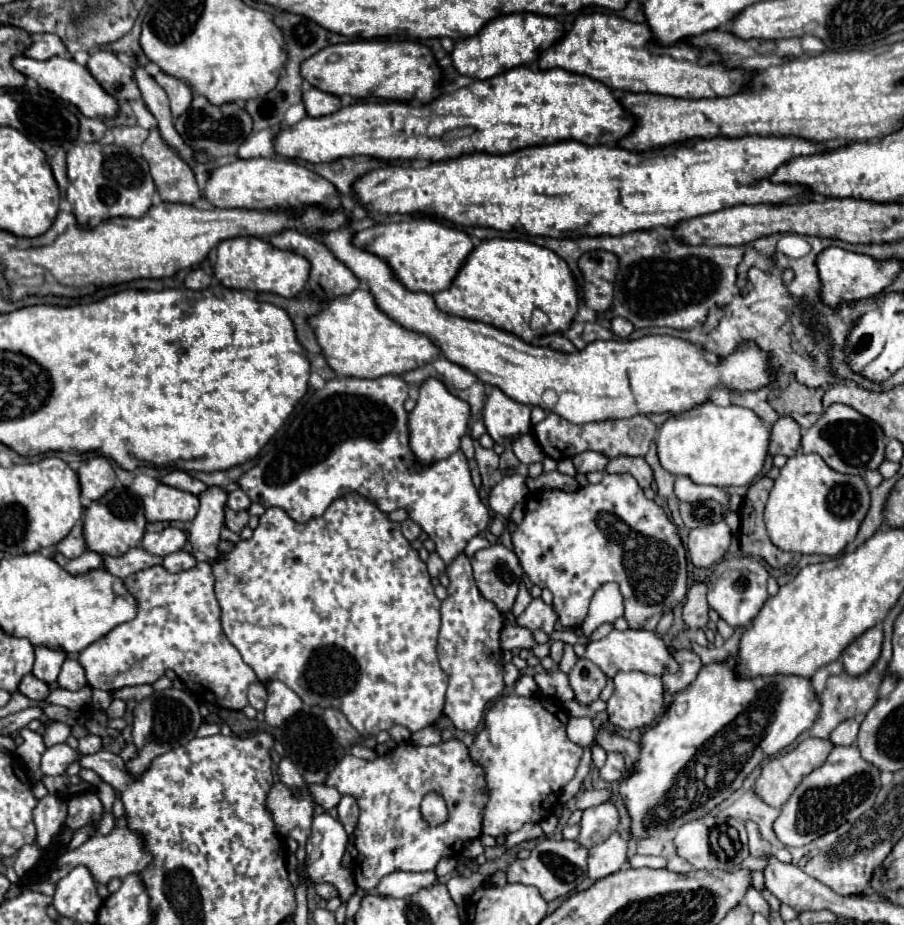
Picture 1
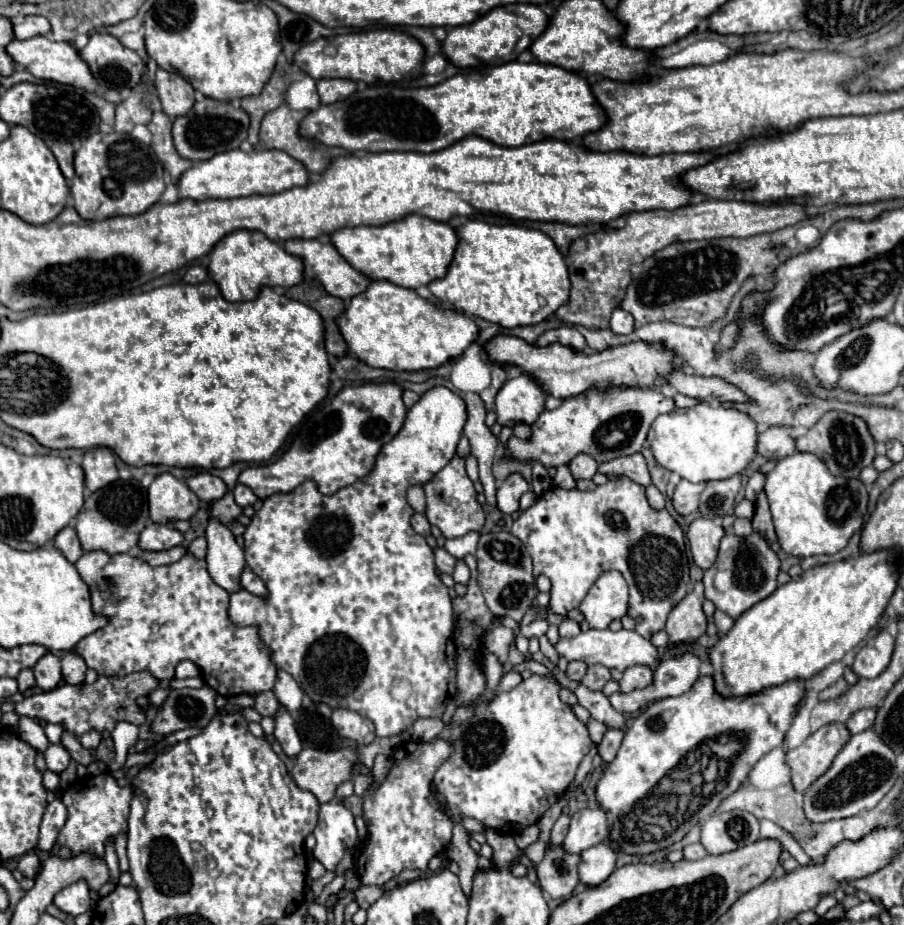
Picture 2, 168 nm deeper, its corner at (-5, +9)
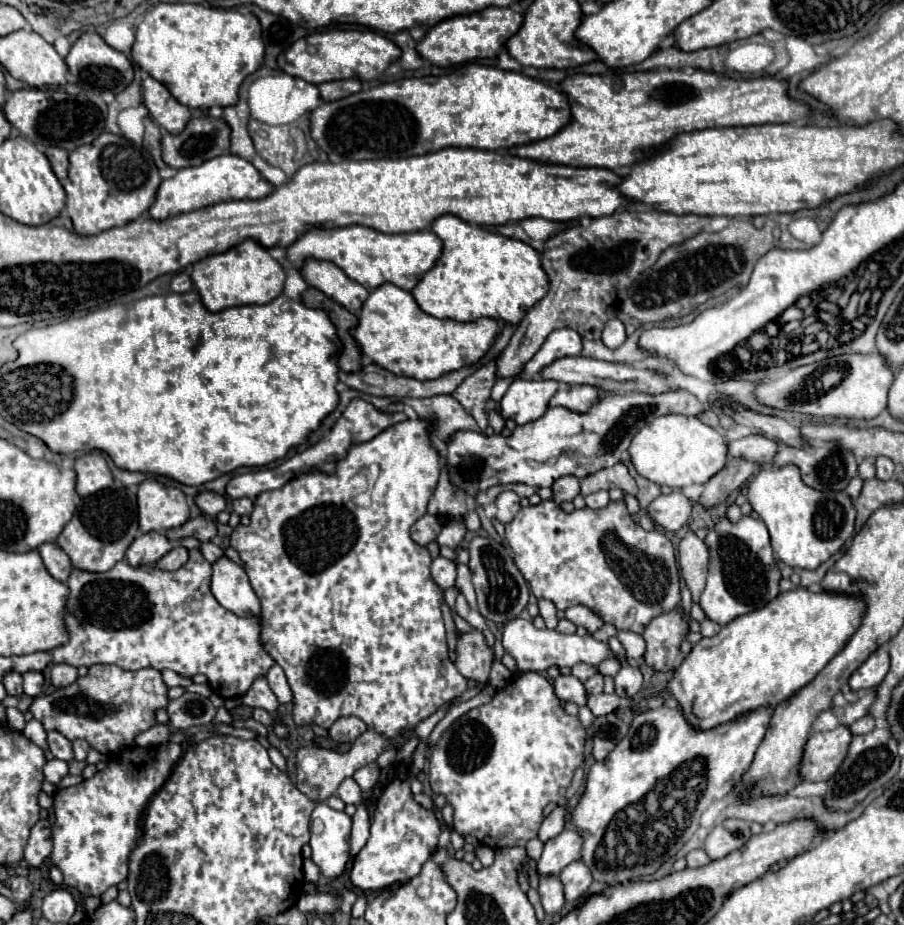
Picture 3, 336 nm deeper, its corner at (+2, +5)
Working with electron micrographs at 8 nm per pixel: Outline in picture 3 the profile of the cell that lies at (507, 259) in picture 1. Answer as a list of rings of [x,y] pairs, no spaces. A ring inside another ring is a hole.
[[[453,214],[439,216],[431,230],[443,240],[443,254],[411,292],[423,312],[461,322],[493,318],[519,324],[525,312],[549,292],[549,278],[541,268],[541,256],[529,244],[489,232]]]

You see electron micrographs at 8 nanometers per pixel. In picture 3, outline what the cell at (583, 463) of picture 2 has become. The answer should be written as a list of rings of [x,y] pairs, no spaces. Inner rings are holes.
[[[563,476],[551,488],[555,494],[553,500],[559,504],[563,500],[573,500],[579,494],[579,480],[577,480],[577,476]]]

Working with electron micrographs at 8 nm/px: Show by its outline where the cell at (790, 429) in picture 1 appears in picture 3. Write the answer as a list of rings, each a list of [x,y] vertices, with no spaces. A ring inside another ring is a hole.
[[[747,436],[729,444],[729,456],[753,460],[757,464],[771,464],[777,454],[777,442],[765,436]]]

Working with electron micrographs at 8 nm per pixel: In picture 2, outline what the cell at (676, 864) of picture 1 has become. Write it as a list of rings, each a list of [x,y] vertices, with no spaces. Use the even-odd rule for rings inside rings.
[[[700,842],[690,844],[690,846],[684,848],[684,858],[686,858],[686,860],[700,860],[700,858],[704,858],[706,854],[708,854],[708,852],[706,852],[706,848],[704,848]]]

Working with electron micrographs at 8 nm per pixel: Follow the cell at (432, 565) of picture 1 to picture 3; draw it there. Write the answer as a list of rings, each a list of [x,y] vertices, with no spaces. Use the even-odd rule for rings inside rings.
[[[443,556],[435,558],[431,564],[431,576],[443,590],[455,586],[455,562]]]

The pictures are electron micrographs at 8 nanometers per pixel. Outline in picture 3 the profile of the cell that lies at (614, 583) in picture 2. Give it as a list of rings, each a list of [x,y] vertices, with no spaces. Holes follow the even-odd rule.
[[[583,604],[567,608],[565,610],[565,618],[571,620],[575,626],[583,626],[589,634],[595,634],[603,626],[601,616],[597,616],[597,612],[593,612],[591,608],[585,608]]]

